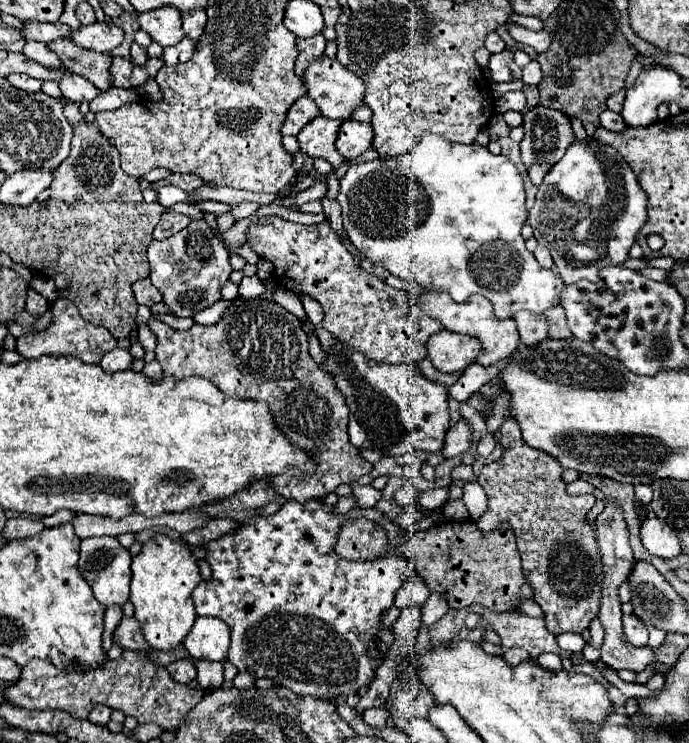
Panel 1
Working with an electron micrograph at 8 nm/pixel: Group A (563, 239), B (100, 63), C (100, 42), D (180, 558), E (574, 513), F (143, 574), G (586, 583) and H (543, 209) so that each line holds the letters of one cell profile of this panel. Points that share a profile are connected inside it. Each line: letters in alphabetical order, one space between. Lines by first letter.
A H
B
C
D F
E G

